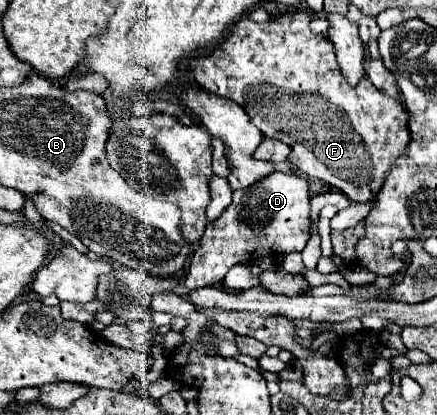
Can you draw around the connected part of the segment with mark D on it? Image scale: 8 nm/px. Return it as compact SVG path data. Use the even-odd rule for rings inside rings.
M276 172L248 190L234 190L232 204L216 222L208 222L204 236L194 250L184 286L204 288L224 280L234 264L250 264L256 258L278 258L302 252L310 238L310 194L308 182L296 174Z

